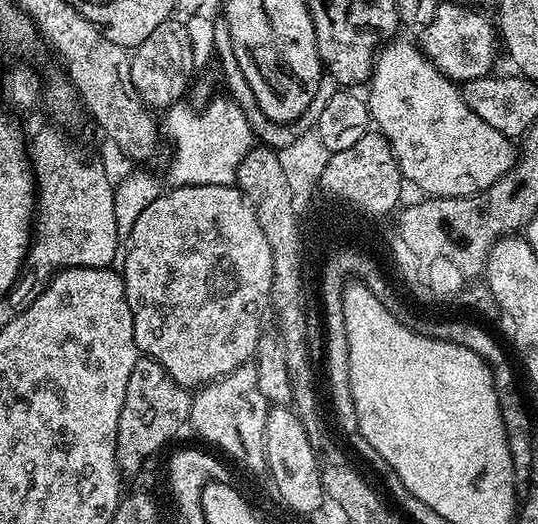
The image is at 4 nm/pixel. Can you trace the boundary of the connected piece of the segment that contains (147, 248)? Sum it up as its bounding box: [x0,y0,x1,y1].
[121,185,273,387]

